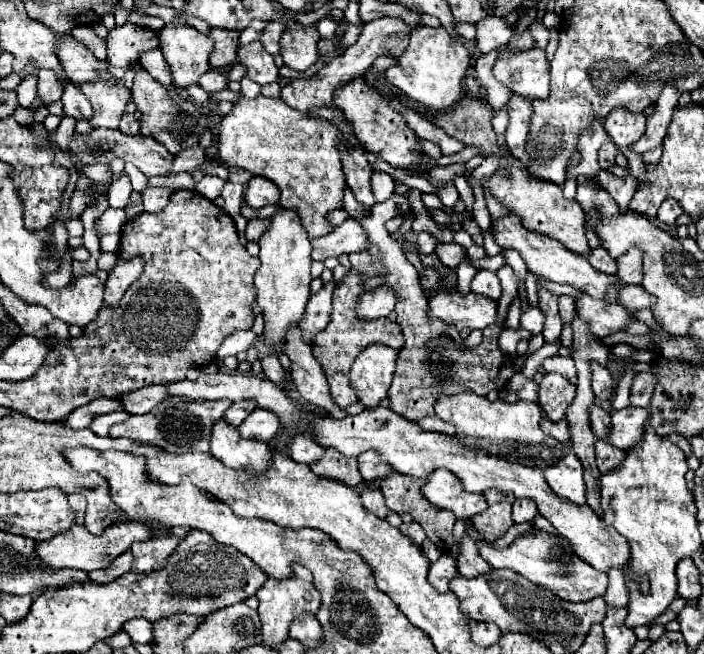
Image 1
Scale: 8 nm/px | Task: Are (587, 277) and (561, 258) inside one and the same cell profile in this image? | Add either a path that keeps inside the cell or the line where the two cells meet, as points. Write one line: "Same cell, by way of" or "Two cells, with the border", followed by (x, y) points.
Same cell, by way of (572, 263)

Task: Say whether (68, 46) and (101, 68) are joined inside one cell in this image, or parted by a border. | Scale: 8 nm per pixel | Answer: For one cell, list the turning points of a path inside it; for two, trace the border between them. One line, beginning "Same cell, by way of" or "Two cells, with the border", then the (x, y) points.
Same cell, by way of (83, 65)

